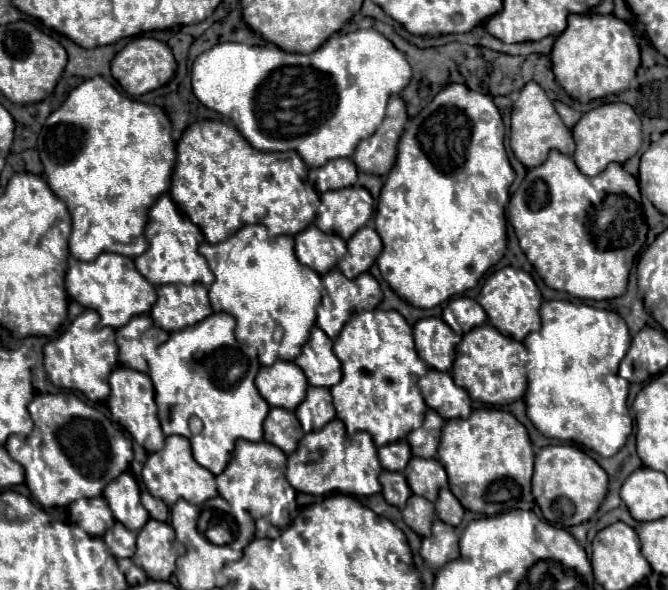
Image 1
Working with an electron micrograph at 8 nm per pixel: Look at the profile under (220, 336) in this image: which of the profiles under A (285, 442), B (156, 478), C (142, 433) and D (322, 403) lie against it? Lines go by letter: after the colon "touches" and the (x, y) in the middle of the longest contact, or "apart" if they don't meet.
A: touches (263, 422)
B: touches (192, 453)
C: touches (156, 405)
D: apart

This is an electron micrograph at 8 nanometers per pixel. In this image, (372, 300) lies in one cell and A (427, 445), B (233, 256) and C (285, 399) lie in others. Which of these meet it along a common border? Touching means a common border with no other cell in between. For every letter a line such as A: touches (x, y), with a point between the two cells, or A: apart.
A: apart
B: touches (322, 283)
C: apart

